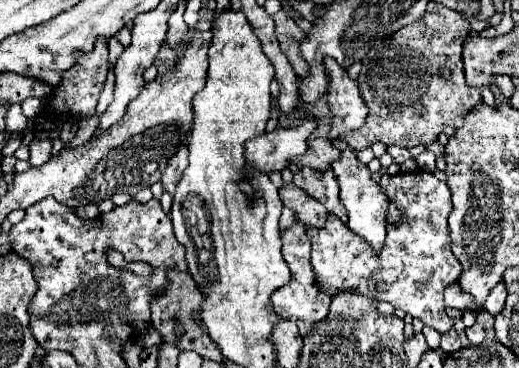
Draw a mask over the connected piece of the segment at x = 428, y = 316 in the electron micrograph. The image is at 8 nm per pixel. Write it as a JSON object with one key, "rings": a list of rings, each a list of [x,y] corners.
{"rings":[[[432,172],[384,174],[378,186],[388,196],[388,204],[396,206],[400,212],[398,224],[386,222],[388,236],[378,254],[336,214],[328,212],[322,228],[306,226],[306,234],[312,242],[312,268],[318,280],[318,292],[332,298],[340,292],[354,292],[368,296],[370,300],[384,300],[444,334],[452,328],[452,318],[444,312],[442,292],[448,284],[456,282],[462,272],[462,266],[450,248],[450,188]]]}

